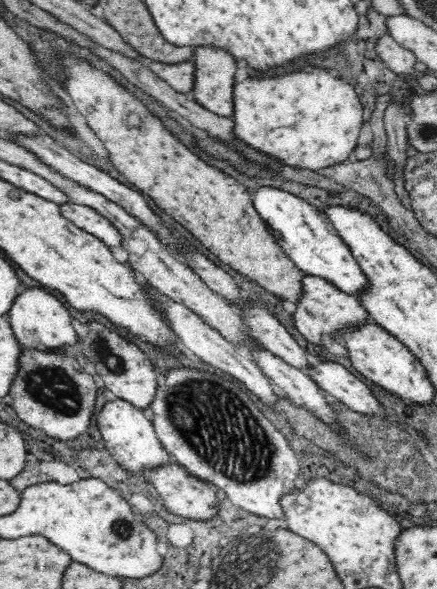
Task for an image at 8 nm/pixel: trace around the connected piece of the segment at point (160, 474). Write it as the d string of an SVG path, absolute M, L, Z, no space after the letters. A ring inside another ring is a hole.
M172 460L169 464L152 468L145 476L152 485L152 491L164 503L170 513L198 521L216 517L220 504L216 496L218 488L212 483L190 474L178 462Z

